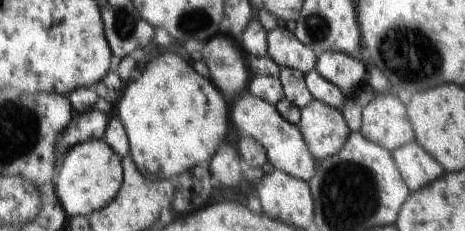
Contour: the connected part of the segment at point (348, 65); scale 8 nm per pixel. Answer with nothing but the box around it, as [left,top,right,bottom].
[315,51,366,98]

